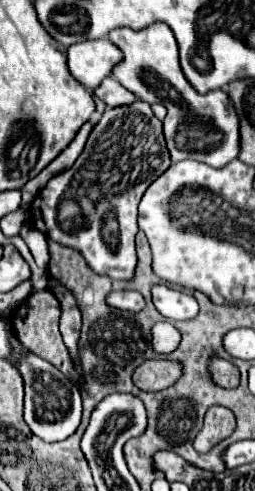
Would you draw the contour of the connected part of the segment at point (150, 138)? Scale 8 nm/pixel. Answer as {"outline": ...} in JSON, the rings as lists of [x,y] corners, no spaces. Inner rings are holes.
{"outline":[[[141,99],[133,101],[133,105],[105,109],[99,123],[93,127],[93,133],[89,133],[87,145],[75,165],[55,175],[33,199],[31,225],[47,239],[81,251],[97,273],[111,279],[131,279],[137,265],[137,205],[151,181],[163,175],[171,165],[161,125],[163,123],[153,115],[151,105]],[[107,213],[115,215],[119,229],[115,247],[103,237]]]}

